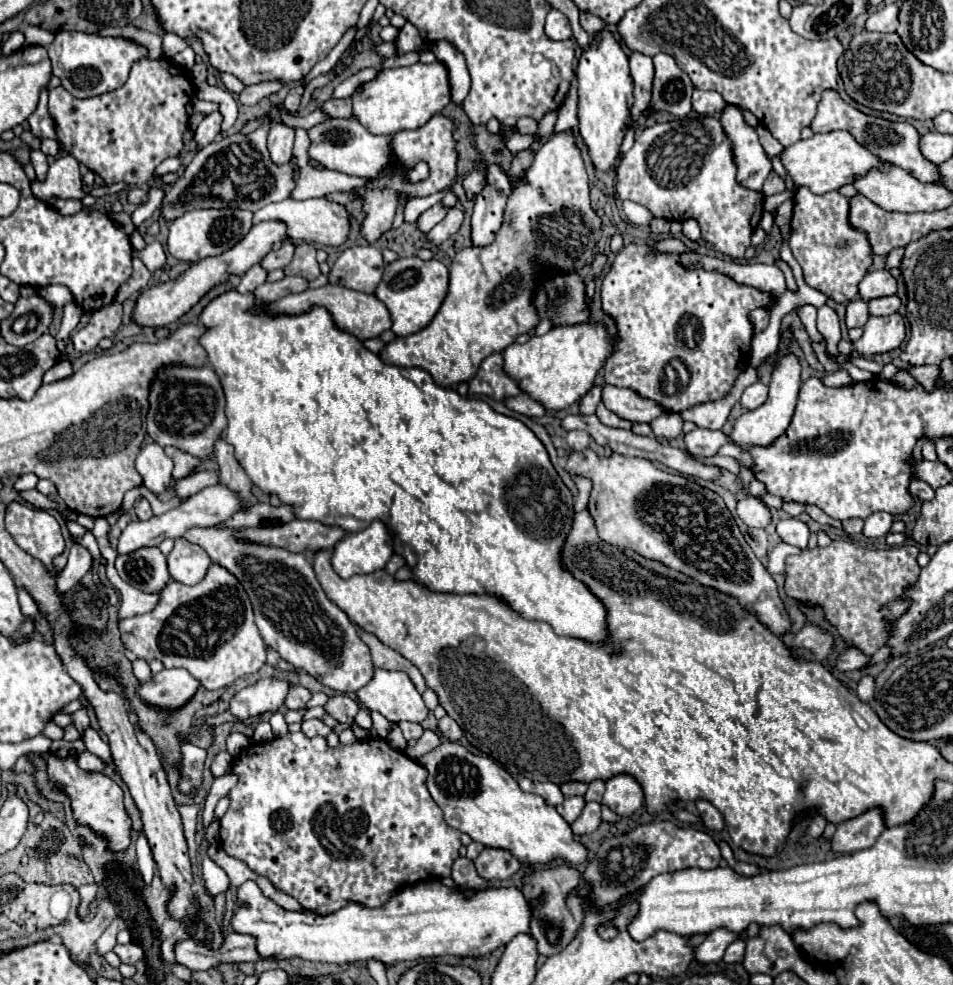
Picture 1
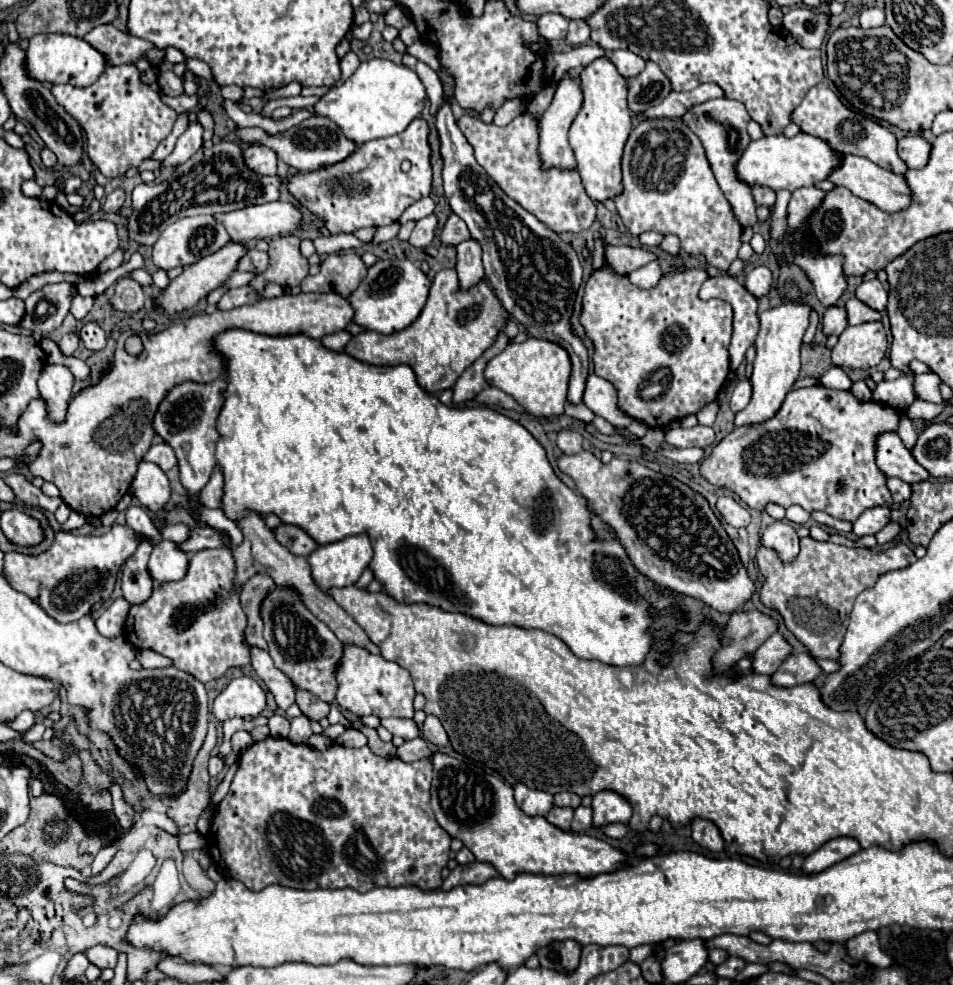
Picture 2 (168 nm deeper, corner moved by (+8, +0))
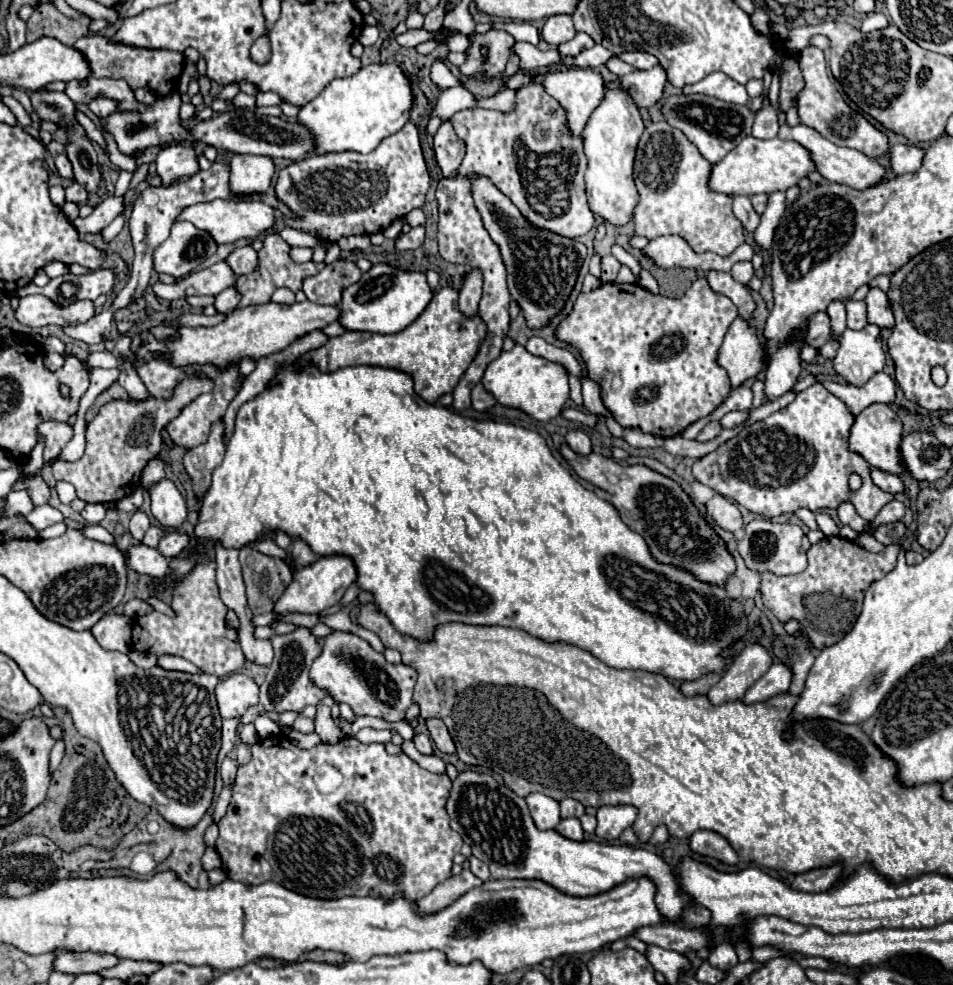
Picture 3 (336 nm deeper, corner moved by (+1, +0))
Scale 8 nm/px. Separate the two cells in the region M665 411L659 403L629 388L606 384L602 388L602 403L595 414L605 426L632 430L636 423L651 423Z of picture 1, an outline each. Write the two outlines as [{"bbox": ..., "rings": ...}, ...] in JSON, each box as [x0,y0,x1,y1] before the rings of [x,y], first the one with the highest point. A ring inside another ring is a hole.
[{"bbox":[602,384,666,423],"rings":[[[609,384],[602,388],[602,403],[609,411],[621,416],[621,419],[636,423],[651,423],[666,411],[659,403],[637,395],[637,392],[629,388]]]},{"bbox":[595,403,636,430],"rings":[[[603,403],[597,406],[595,412],[600,422],[609,426],[610,428],[620,428],[622,430],[632,430],[633,426],[636,426],[636,422],[627,419],[621,419],[621,416],[615,414],[615,412],[609,411],[609,408],[605,407]]]}]

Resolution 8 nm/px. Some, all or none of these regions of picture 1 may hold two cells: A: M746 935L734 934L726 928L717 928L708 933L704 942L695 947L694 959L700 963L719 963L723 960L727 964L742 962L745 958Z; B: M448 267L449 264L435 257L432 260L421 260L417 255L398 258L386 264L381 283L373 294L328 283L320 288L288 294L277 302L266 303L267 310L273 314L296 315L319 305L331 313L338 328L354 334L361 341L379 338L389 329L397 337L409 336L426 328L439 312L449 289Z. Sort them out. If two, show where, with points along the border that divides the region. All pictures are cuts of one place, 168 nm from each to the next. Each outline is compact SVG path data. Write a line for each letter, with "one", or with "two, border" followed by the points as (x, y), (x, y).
A: two, border (745, 939), (735, 939), (724, 950), (722, 959)
B: two, border (374, 293), (390, 313), (392, 320), (390, 328)

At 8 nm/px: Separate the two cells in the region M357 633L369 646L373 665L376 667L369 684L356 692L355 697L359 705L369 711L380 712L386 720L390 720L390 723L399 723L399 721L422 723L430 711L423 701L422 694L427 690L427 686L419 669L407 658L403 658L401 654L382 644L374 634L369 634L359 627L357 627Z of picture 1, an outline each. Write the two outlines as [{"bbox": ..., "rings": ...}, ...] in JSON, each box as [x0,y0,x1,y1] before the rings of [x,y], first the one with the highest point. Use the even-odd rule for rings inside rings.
[{"bbox":[357,627,427,694],"rings":[[[357,627],[357,633],[361,640],[369,646],[373,665],[376,668],[405,672],[412,680],[416,690],[424,694],[425,690],[427,690],[426,682],[419,669],[413,663],[409,662],[407,658],[403,658],[401,654],[398,654],[392,648],[382,644],[374,634],[369,634],[369,632],[365,632],[365,630],[359,627]]]},{"bbox":[355,669,430,723],"rings":[[[374,669],[373,679],[366,686],[358,689],[355,697],[364,709],[380,712],[386,720],[390,720],[390,723],[399,723],[399,721],[422,723],[430,712],[423,701],[422,694],[416,690],[409,676],[401,671]]]}]

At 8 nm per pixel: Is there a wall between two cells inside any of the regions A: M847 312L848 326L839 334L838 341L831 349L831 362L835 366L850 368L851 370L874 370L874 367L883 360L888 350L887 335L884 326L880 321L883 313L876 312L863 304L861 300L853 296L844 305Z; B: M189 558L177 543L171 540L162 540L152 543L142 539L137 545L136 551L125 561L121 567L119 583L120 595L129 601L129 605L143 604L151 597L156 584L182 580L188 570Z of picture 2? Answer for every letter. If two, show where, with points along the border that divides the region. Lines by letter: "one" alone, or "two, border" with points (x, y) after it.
A: two, border (879, 321), (865, 321), (848, 326)
B: two, border (153, 544), (148, 557), (147, 568), (155, 584)

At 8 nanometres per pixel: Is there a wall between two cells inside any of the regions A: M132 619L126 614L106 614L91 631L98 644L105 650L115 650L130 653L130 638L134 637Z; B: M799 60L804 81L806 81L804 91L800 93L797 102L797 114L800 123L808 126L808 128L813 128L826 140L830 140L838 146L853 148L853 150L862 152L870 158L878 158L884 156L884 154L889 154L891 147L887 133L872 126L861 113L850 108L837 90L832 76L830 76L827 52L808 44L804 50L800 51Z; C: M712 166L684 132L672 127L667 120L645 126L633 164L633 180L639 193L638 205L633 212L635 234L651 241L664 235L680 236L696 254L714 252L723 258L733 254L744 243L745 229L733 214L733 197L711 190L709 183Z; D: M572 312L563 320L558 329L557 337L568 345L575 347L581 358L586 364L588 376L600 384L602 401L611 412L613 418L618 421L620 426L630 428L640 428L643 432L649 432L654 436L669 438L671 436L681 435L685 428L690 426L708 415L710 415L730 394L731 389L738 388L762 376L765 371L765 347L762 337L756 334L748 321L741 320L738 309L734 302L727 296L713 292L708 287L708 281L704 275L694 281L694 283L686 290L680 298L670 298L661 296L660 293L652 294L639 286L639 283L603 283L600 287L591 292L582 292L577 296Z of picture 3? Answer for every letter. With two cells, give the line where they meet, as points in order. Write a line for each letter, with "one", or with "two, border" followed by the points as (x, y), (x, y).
A: one
B: one
C: one
D: two, border (738, 317), (730, 324), (718, 353), (718, 363), (727, 374), (731, 388)

